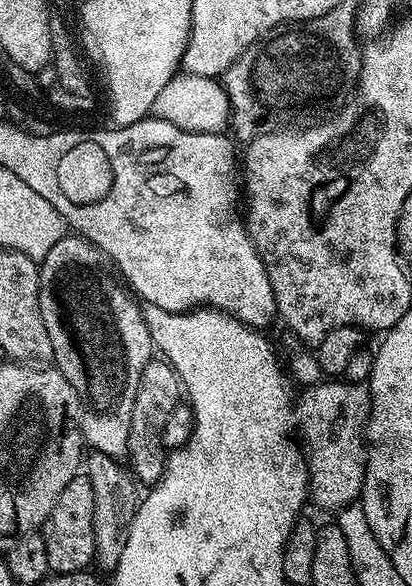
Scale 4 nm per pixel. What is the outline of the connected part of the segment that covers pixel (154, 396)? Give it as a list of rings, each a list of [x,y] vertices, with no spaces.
[[[152,357],[151,361],[145,364],[145,368],[141,368],[141,378],[137,380],[127,436],[126,457],[131,458],[130,469],[140,483],[154,484],[159,481],[159,476],[163,473],[165,447],[161,424],[167,423],[169,416],[180,402],[181,383],[175,375],[175,370],[162,357]]]

